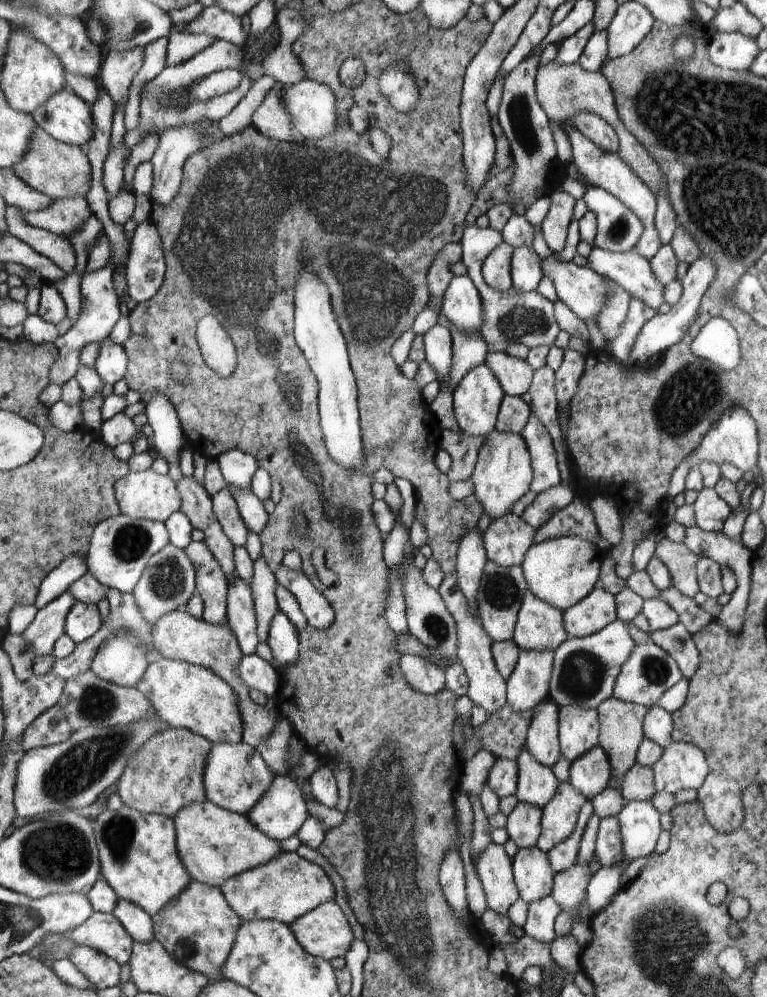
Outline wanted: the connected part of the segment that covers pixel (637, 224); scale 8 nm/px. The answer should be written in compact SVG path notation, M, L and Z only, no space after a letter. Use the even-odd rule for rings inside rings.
M599 187L587 188L583 197L588 210L597 220L597 234L594 247L601 250L622 253L633 250L640 242L643 225L620 198Z

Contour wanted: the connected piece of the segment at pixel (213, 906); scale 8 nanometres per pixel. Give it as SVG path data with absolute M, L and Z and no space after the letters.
M192 880L184 892L151 918L155 941L175 962L192 972L204 974L209 981L222 979L220 972L224 972L224 962L230 955L242 921L230 908L219 887Z

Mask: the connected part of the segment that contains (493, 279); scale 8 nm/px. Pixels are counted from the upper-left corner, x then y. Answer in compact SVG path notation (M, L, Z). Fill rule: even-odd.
M504 241L498 244L482 262L482 278L494 292L508 292L513 288L510 274L512 250L514 247Z

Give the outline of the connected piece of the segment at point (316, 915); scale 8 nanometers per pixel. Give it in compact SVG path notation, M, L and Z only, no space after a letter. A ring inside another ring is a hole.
M338 902L320 904L289 925L300 946L317 958L331 961L346 956L359 933L352 931Z

